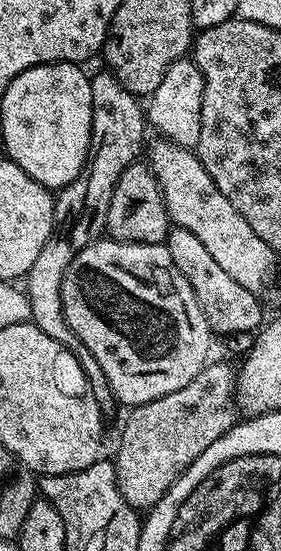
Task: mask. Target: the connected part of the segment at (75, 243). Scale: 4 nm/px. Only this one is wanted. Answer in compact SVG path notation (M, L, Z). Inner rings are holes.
M111 70L100 71L91 76L92 80L92 132L90 133L90 149L84 168L69 187L63 188L55 196L56 224L52 228L52 236L42 245L42 253L30 267L26 276L26 294L32 310L31 322L36 324L46 337L54 337L62 346L71 351L73 357L82 365L88 383L92 386L94 397L101 411L111 412L114 407L112 390L108 388L102 369L98 369L98 361L88 349L78 341L76 334L68 328L62 313L62 277L70 265L70 261L79 251L86 249L95 239L101 238L105 230L106 213L110 209L110 197L114 193L114 185L118 177L134 162L141 158L144 147L144 127L146 131L146 111L141 100L124 88L119 75Z

